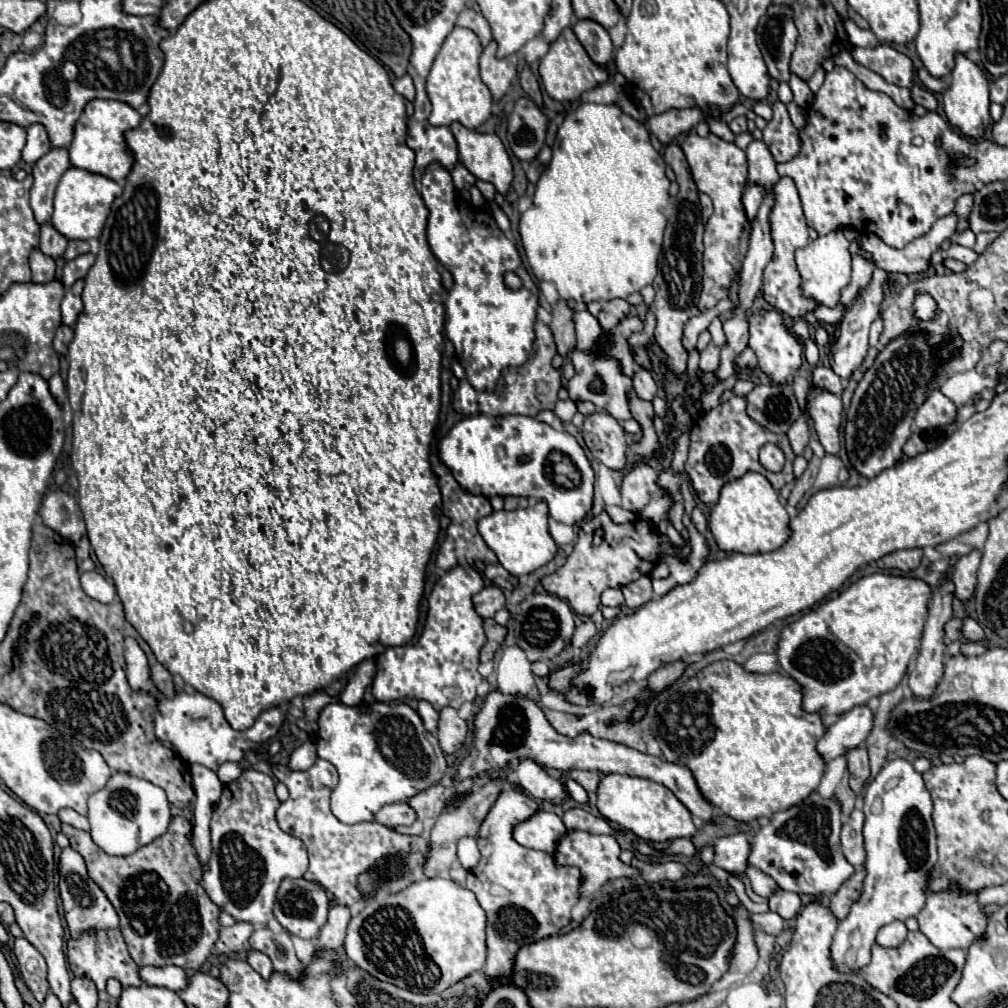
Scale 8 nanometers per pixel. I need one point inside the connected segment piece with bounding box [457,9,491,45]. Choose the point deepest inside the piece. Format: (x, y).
(473, 20)

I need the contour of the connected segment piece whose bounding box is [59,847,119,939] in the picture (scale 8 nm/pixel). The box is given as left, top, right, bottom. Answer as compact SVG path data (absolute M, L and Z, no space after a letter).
M67 847L61 853L61 863L59 863L59 891L63 899L63 909L65 909L65 919L71 931L73 939L79 939L89 929L117 929L119 927L119 917L107 895L101 891L101 887L87 875L85 861L83 857Z

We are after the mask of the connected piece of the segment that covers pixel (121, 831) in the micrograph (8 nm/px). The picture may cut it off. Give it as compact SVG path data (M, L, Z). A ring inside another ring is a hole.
M113 773L107 785L89 797L89 823L93 841L107 855L131 855L163 835L171 823L171 809L165 791L145 779Z

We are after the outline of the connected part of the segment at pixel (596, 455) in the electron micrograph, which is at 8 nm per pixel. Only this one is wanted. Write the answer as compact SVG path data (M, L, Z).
M593 413L583 423L583 439L593 459L613 471L621 471L627 461L627 439L617 419L609 413Z

